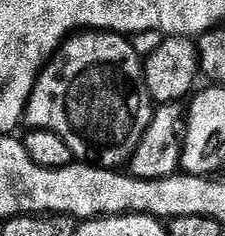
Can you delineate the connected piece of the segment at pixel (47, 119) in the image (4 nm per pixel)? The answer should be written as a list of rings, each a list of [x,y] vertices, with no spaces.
[[[86,30],[77,32],[66,39],[51,60],[30,92],[28,107],[24,113],[23,125],[34,130],[54,132],[70,144],[73,159],[89,166],[101,166],[114,170],[131,163],[134,148],[138,140],[150,128],[154,113],[154,103],[144,75],[144,59],[134,52],[131,41],[123,34],[114,34],[107,30]]]

